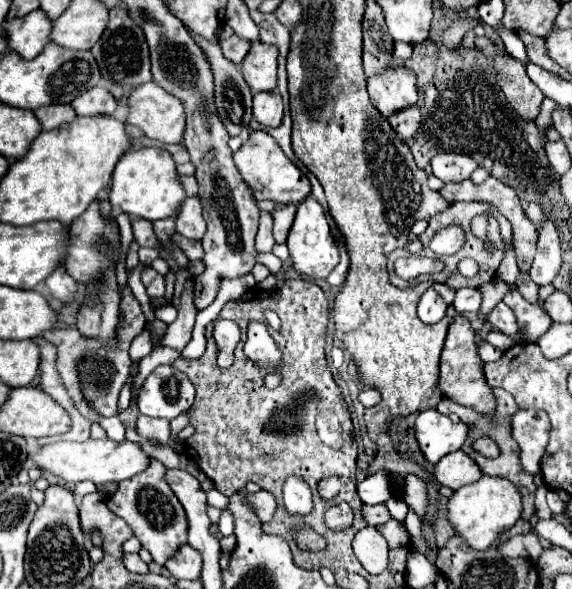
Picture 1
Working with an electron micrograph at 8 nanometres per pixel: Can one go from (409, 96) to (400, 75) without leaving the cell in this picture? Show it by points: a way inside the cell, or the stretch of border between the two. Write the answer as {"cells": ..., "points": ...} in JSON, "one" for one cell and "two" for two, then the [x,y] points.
{"cells":"one","points":[[404,86]]}

